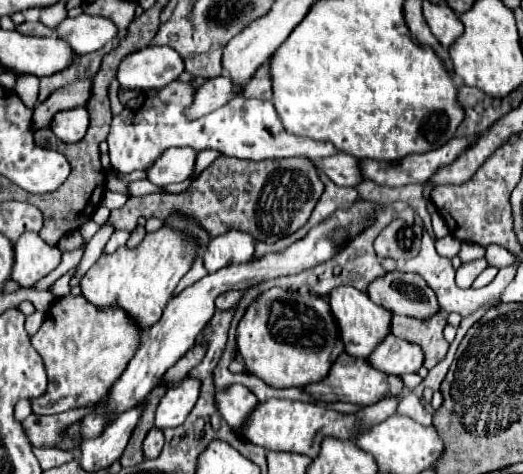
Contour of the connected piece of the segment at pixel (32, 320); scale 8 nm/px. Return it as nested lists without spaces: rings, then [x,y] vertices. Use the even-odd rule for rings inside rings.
[[[33,312],[31,316],[27,316],[27,320],[25,320],[25,330],[27,330],[27,334],[33,336],[33,334],[41,328],[43,320],[45,320],[45,314],[41,314],[41,312]]]

